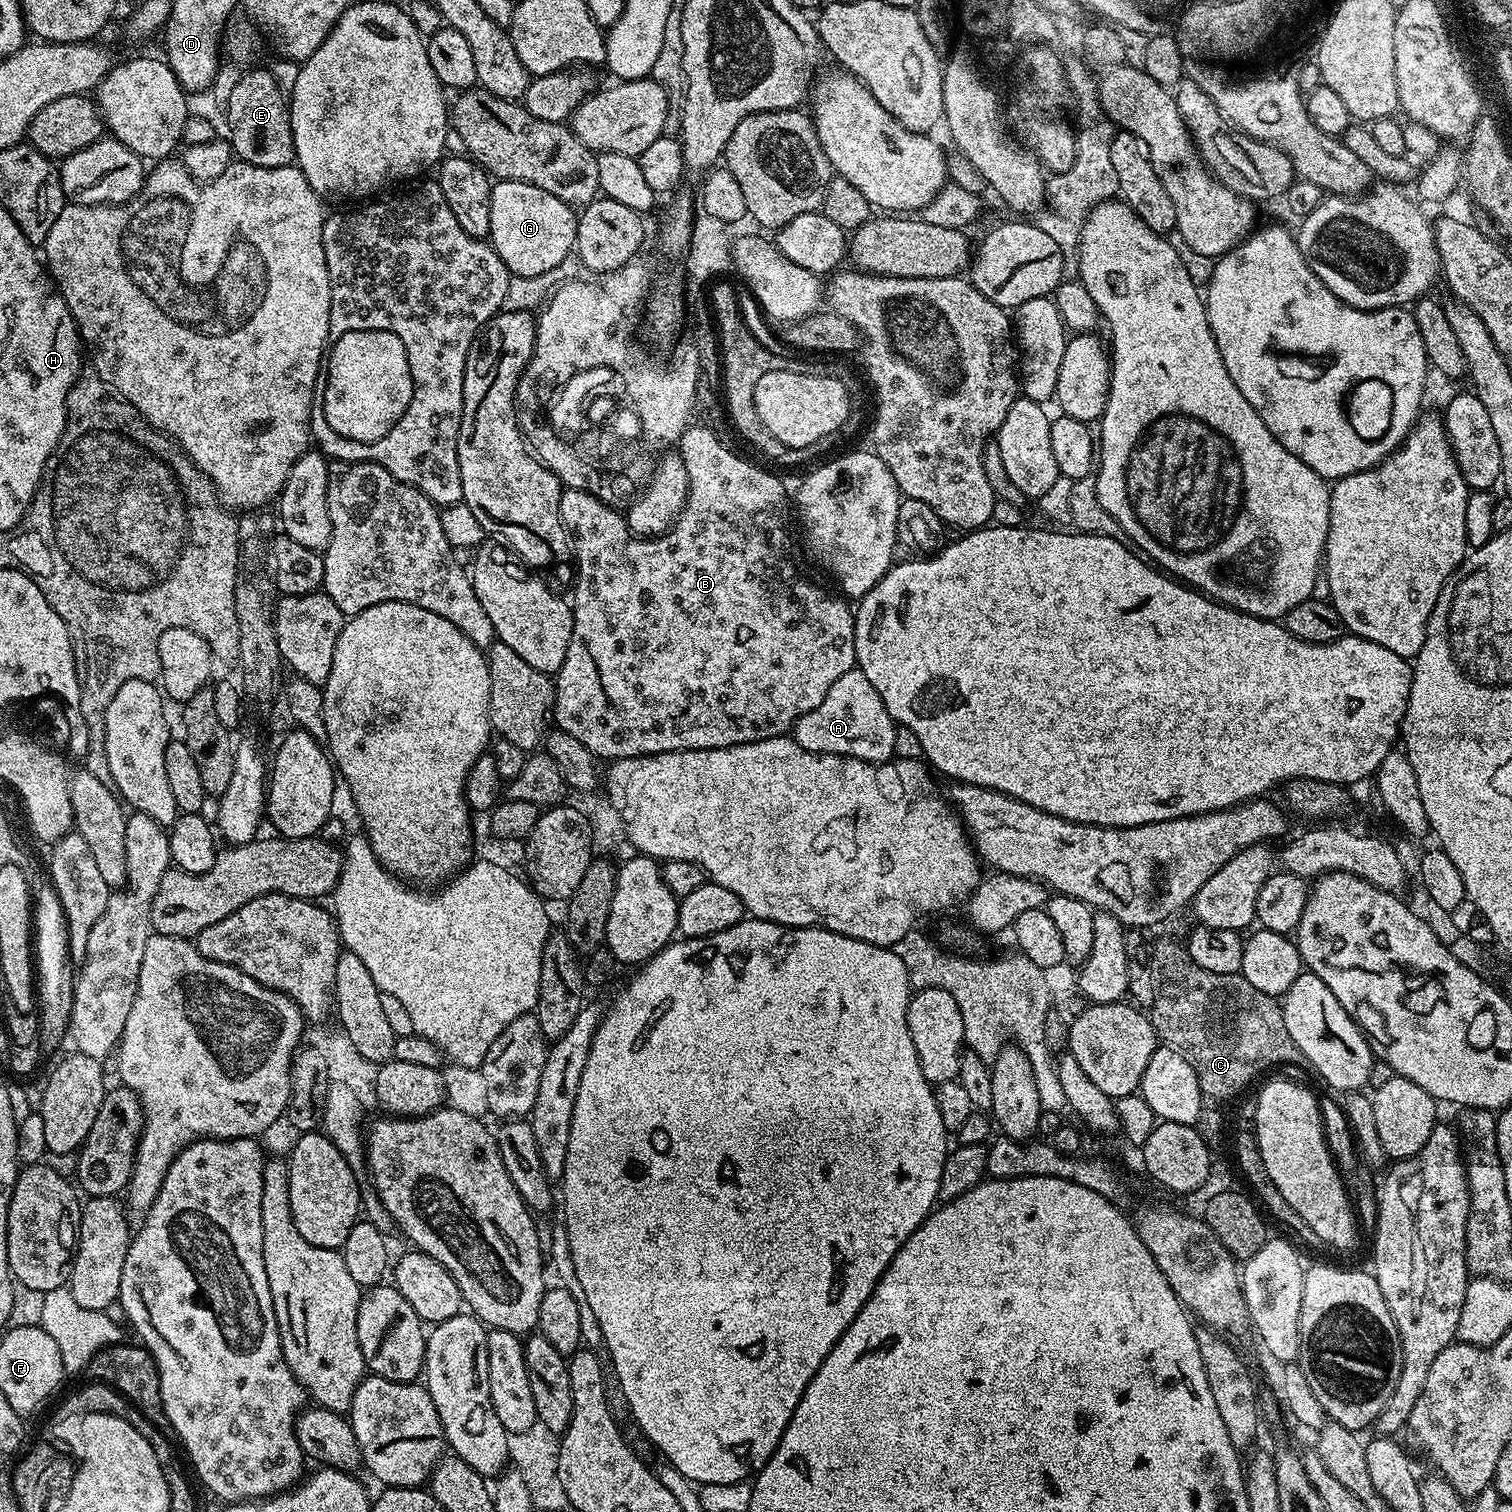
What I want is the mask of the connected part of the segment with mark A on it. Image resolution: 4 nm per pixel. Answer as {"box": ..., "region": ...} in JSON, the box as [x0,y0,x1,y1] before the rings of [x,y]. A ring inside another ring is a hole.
{"box":[790,667,897,764],"region":[[[854,667],[842,674],[842,678],[838,678],[838,682],[830,686],[830,690],[826,690],[826,698],[822,698],[822,703],[817,708],[798,717],[792,725],[790,735],[798,742],[798,746],[802,746],[802,750],[882,764],[893,759],[897,727],[882,698],[878,698],[878,690],[870,686],[866,674]]]}

